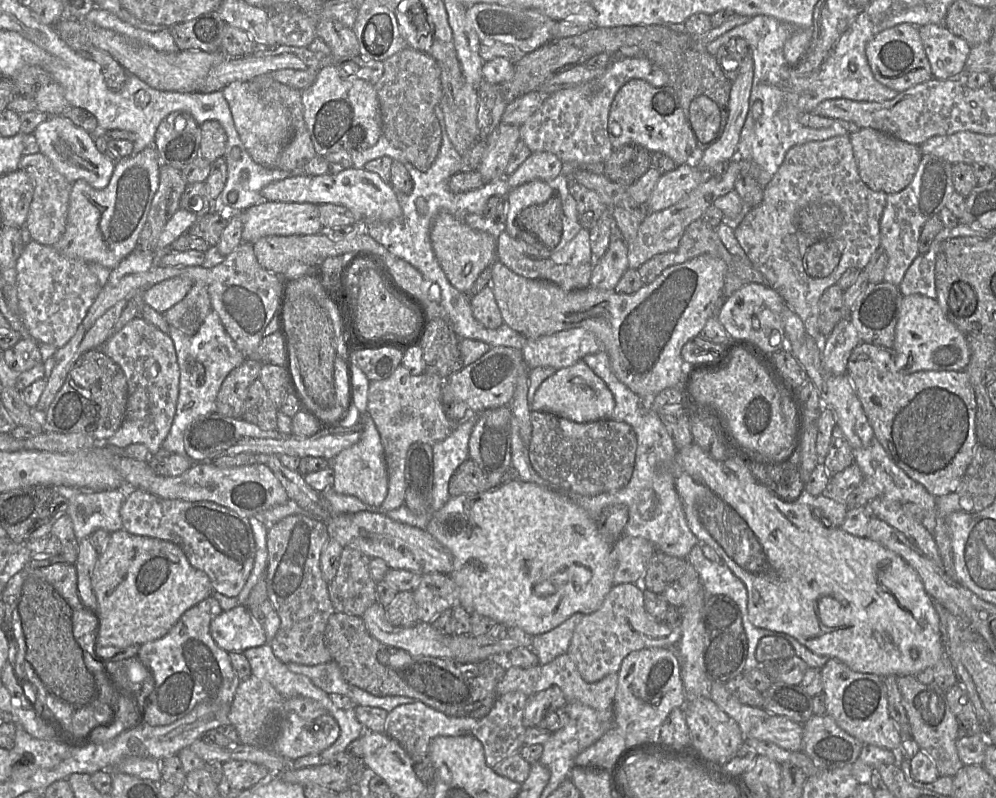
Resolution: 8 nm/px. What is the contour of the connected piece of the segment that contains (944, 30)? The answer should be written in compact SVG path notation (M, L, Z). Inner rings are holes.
M927 24L918 28L933 78L963 77L971 49L968 42L954 35L945 25Z

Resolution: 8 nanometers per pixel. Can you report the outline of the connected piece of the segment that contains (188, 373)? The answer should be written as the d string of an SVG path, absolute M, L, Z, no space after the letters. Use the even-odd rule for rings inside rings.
M214 310L208 313L194 335L189 336L172 326L169 327L168 335L174 343L180 379L175 416L162 448L169 454L181 455L194 464L196 462L189 458L184 448L184 433L197 418L216 412L216 398L223 381L233 369L246 360L246 357L226 332L218 313Z

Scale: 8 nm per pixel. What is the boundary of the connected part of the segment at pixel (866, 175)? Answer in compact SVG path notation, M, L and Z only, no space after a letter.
M872 128L852 132L850 140L860 178L871 190L876 192L895 194L906 188L913 180L923 157L919 146Z

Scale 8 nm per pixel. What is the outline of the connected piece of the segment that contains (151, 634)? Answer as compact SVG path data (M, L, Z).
M121 529L112 532L92 574L98 617L97 645L128 647L161 639L190 608L212 596L214 589L207 574L192 567L182 549L169 541L137 536Z

